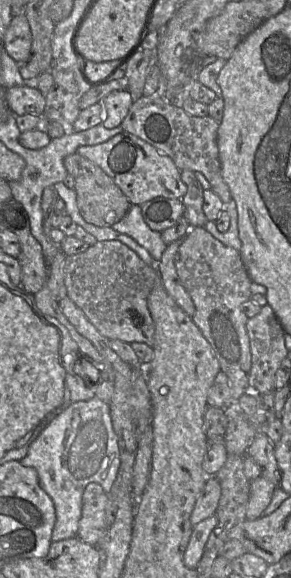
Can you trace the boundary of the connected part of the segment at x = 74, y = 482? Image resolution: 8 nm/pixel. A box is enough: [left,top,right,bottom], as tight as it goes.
[19,396,120,542]

